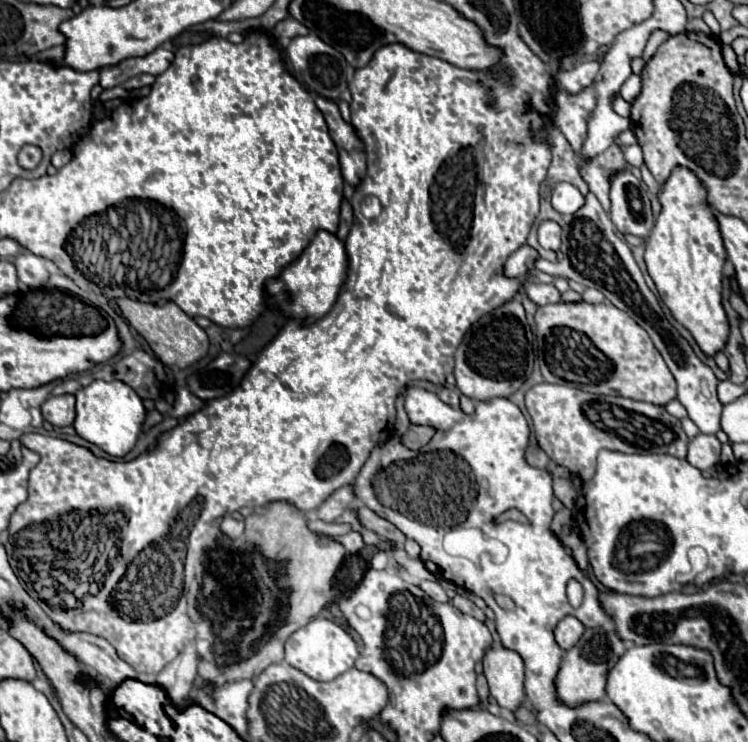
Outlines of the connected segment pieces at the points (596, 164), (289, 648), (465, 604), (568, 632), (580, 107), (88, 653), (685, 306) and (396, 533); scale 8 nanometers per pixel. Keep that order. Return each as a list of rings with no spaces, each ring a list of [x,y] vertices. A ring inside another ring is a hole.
[[[616,146],[614,152],[603,152],[603,154],[595,156],[591,162],[581,160],[579,168],[581,168],[583,180],[587,182],[589,190],[597,196],[603,210],[609,212],[611,178],[615,178],[615,174],[619,174],[621,170],[627,170],[627,162],[623,158],[622,148]]]
[[[323,618],[311,620],[307,626],[293,632],[285,642],[285,660],[293,668],[301,670],[303,674],[307,674],[309,678],[313,678],[317,682],[329,682],[335,676],[343,674],[345,670],[349,670],[355,664],[357,656],[359,656],[359,650],[357,650],[357,644],[353,642],[353,638],[335,622],[323,620]]]
[[[455,596],[453,600],[451,600],[461,612],[465,612],[465,614],[469,614],[469,616],[473,616],[473,618],[477,618],[477,620],[481,620],[481,622],[485,622],[487,620],[487,616],[483,614],[483,610],[481,608],[477,608],[469,598],[465,598],[465,596]]]
[[[567,616],[557,624],[555,640],[563,650],[571,650],[571,646],[575,646],[575,642],[579,642],[583,632],[585,632],[585,626],[577,618]]]
[[[585,88],[581,94],[567,94],[567,92],[559,92],[557,96],[557,106],[555,106],[555,112],[553,112],[553,122],[557,124],[557,128],[565,134],[565,138],[569,140],[569,144],[573,146],[575,152],[581,150],[581,144],[587,137],[587,122],[594,110],[596,104],[595,94],[593,94],[593,88]]]
[[[57,624],[53,628],[41,628],[47,636],[55,638],[63,646],[63,650],[69,652],[97,680],[117,686],[125,678],[137,678],[137,672],[117,656],[115,648],[105,638],[87,632],[67,632]]]
[[[675,166],[669,178],[663,184],[659,184],[657,198],[661,204],[661,212],[655,220],[655,226],[647,238],[647,248],[645,248],[645,262],[649,276],[653,278],[659,296],[663,298],[665,306],[671,310],[675,320],[681,322],[693,334],[695,342],[705,354],[713,356],[717,350],[723,350],[729,334],[727,316],[721,306],[721,278],[723,278],[723,264],[727,252],[723,246],[715,210],[707,202],[707,188],[703,186],[703,182],[697,178],[693,170],[687,170],[685,166]]]
[[[359,506],[357,512],[359,512],[359,518],[361,518],[361,522],[363,522],[365,528],[369,528],[369,530],[373,530],[375,534],[387,538],[389,542],[397,542],[397,544],[401,544],[401,542],[407,540],[405,534],[403,534],[401,530],[397,530],[397,526],[393,526],[389,520],[381,518],[379,514],[375,514],[371,508],[367,508],[367,506]]]

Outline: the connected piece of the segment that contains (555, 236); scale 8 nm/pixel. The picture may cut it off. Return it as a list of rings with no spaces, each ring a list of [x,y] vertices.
[[[545,220],[541,222],[539,226],[539,244],[545,248],[545,250],[559,250],[559,234],[561,234],[561,226],[557,222],[551,222],[551,220]]]

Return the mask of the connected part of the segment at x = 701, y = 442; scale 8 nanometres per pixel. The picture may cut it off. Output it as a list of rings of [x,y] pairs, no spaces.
[[[699,434],[689,442],[687,462],[699,470],[709,470],[719,462],[721,456],[721,442],[715,436]]]

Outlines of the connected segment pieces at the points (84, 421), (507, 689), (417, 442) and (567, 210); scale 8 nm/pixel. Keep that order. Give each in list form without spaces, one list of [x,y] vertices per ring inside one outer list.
[[[95,380],[89,386],[81,388],[75,394],[75,398],[77,398],[77,406],[75,406],[77,414],[73,420],[73,428],[77,436],[99,446],[105,454],[113,458],[123,458],[125,454],[129,454],[137,442],[141,424],[145,420],[143,400],[135,394],[135,390],[121,380],[113,380],[113,382]]]
[[[491,646],[483,658],[483,668],[491,696],[497,700],[497,704],[509,712],[519,710],[519,706],[525,702],[521,656],[515,650]]]
[[[411,424],[409,430],[401,436],[401,442],[403,442],[403,446],[407,446],[409,450],[419,450],[421,446],[425,446],[425,444],[431,440],[433,432],[435,432],[433,428]]]
[[[559,182],[551,190],[551,204],[561,214],[575,214],[583,202],[583,194],[569,182]]]

